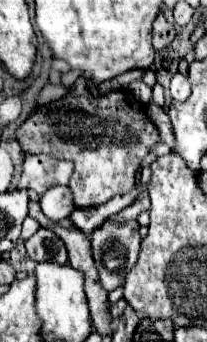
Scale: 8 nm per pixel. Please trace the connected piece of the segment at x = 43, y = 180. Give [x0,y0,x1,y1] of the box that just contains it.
[19,155,73,195]

